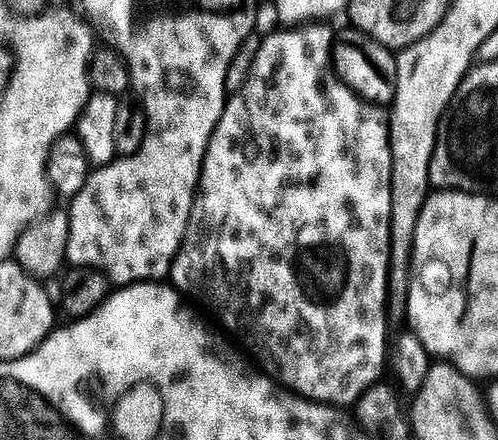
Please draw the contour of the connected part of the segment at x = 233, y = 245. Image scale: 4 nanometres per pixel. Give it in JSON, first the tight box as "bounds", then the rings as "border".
{"bounds":[169,20,393,408],"border":[[[314,20],[309,24],[298,24],[293,28],[278,28],[275,34],[266,34],[262,39],[262,47],[259,52],[256,53],[255,63],[252,64],[251,71],[248,74],[247,83],[244,84],[239,91],[229,95],[226,107],[222,113],[222,119],[220,124],[214,130],[212,140],[208,144],[206,149],[206,159],[202,165],[202,178],[198,181],[198,193],[194,199],[194,207],[192,208],[192,216],[190,217],[190,226],[186,230],[186,238],[182,242],[182,249],[178,251],[178,257],[174,260],[174,266],[170,270],[169,281],[172,283],[175,290],[183,296],[189,296],[195,298],[202,306],[207,306],[216,317],[222,321],[221,329],[225,331],[227,335],[235,334],[256,357],[262,358],[261,369],[265,371],[269,377],[273,378],[279,386],[295,393],[299,398],[308,398],[311,402],[324,402],[327,406],[336,406],[339,408],[353,407],[355,403],[361,400],[361,396],[367,389],[375,385],[383,376],[382,374],[382,362],[387,361],[388,358],[388,342],[387,340],[375,339],[370,335],[370,326],[364,326],[364,322],[348,322],[348,312],[334,312],[332,308],[318,308],[318,306],[312,306],[310,302],[304,300],[302,292],[298,290],[296,286],[296,280],[292,276],[292,270],[390,270],[390,263],[388,261],[388,251],[390,249],[390,222],[392,220],[392,174],[393,174],[393,152],[390,147],[390,122],[388,121],[387,115],[383,113],[379,107],[362,101],[354,91],[347,88],[342,83],[341,78],[332,69],[332,55],[336,47],[336,34],[334,38],[334,30],[322,20]]]}

